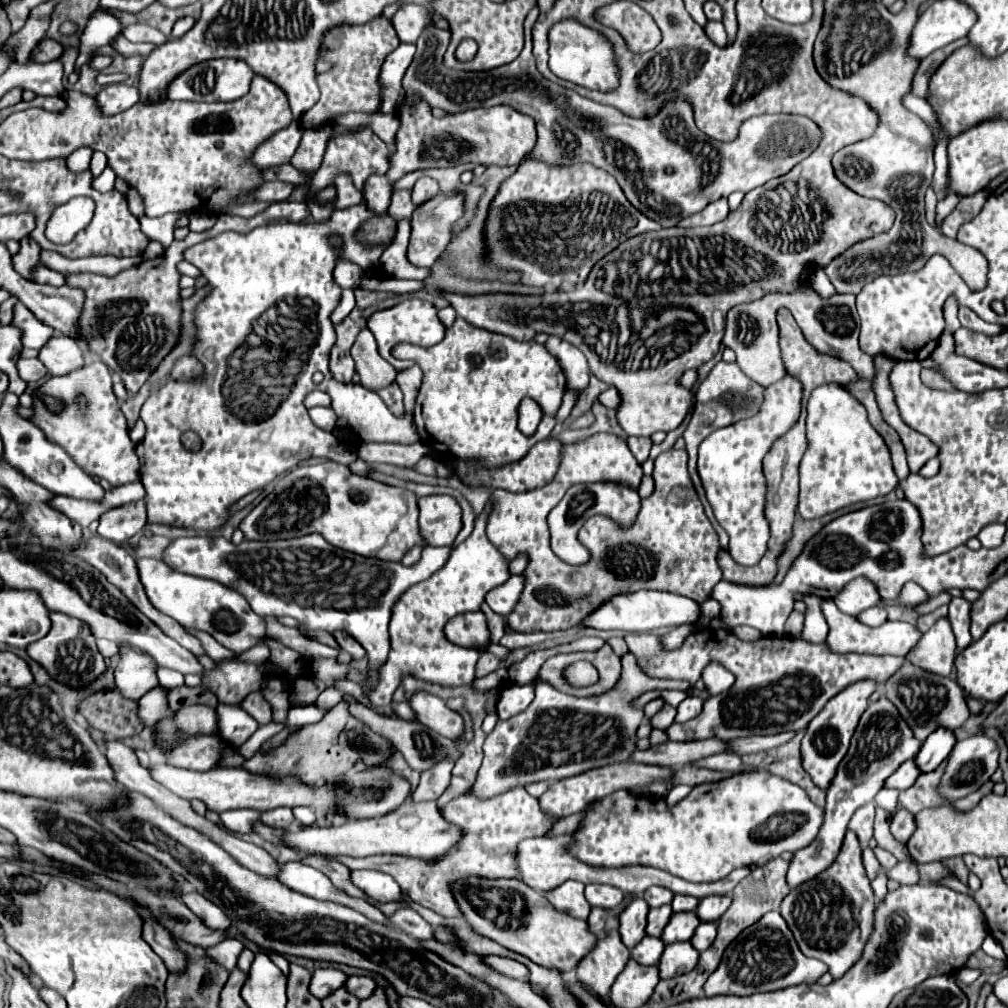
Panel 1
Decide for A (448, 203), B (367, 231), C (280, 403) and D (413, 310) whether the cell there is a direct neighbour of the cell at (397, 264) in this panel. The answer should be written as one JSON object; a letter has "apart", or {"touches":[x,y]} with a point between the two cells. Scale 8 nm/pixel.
{"A":{"touches":[406,251]},"B":{"touches":[395,233]},"C":{"touches":[381,255]},"D":"apart"}

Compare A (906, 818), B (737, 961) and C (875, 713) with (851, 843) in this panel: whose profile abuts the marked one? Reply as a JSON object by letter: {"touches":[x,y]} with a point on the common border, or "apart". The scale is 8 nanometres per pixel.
{"A":"apart","B":{"touches":[797,943]},"C":{"touches":[828,866]}}

